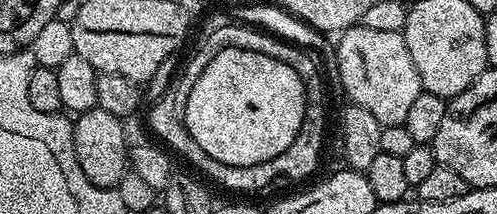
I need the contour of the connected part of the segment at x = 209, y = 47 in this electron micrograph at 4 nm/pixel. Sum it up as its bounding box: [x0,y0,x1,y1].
[149,21,328,191]

